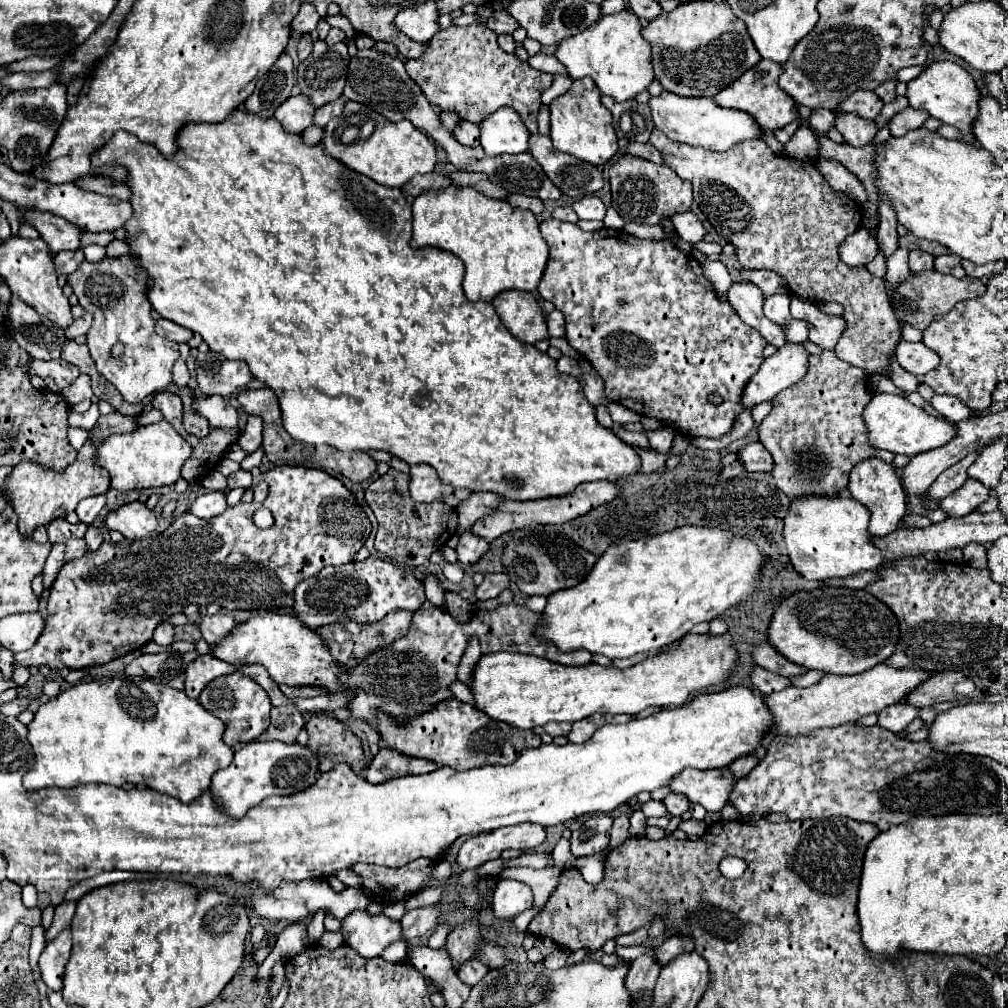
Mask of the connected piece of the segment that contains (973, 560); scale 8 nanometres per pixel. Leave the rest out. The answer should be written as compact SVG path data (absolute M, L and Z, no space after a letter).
M970 543L970 545L966 545L966 547L962 549L962 553L964 553L964 561L966 561L968 565L972 565L972 567L976 567L976 569L986 569L986 567L988 567L988 559L986 559L988 549L986 549L984 545L980 545L980 543Z

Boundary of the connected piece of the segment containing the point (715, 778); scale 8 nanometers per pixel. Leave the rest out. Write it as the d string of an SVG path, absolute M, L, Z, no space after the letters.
M728 767L720 769L684 769L672 783L674 793L682 793L690 803L700 803L706 811L720 811L726 797L736 785L736 777Z

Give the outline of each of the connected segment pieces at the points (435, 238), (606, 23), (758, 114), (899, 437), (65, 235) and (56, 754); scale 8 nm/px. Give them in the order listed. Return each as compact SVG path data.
M450 185L446 189L434 189L420 193L412 203L412 247L438 247L444 251L454 253L460 257L466 265L466 275L462 281L464 295L470 301L492 301L498 293L508 289L520 289L520 291L536 291L538 283L544 275L550 249L546 241L542 239L538 231L538 219L532 211L526 211L520 207L512 207L508 201L490 199L482 193L478 193L472 187L456 187Z
M634 13L604 15L598 25L562 41L556 49L556 57L566 65L572 79L592 77L604 95L612 95L616 101L628 101L646 91L650 81L654 81L650 45L640 35L640 29L640 19Z
M760 59L752 69L748 69L740 79L736 79L732 85L728 85L726 89L722 89L714 101L722 107L730 107L730 109L740 109L750 113L752 117L756 117L758 125L766 131L776 131L782 129L784 125L792 123L798 119L798 109L796 103L790 99L790 95L786 91L782 91L778 87L778 77L782 75L782 65L768 61L768 59Z
M874 393L870 403L862 411L862 419L868 429L868 439L874 447L886 449L892 453L902 453L914 457L918 453L942 447L954 437L954 429L948 421L940 421L926 413L924 409L912 405L902 395L888 395L888 393Z
M26 211L24 221L40 233L40 237L46 241L50 253L58 253L62 249L70 249L70 251L78 249L82 229L70 225L68 221L62 221L62 217L54 217L52 213Z
M122 675L108 681L84 681L42 703L34 713L34 719L28 725L28 741L32 743L36 763L34 769L26 773L24 785L28 789L42 789L48 785L70 789L80 783L106 783L118 787L134 783L178 797L182 803L190 803L210 787L212 775L218 769L232 763L234 751L222 741L224 729L224 723L210 715L198 699L190 699L184 691L168 685L156 685L146 677Z

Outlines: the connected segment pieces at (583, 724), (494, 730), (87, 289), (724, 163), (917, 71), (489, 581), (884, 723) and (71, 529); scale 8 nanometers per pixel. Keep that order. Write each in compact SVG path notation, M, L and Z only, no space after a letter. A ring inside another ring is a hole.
M602 715L586 717L586 719L578 721L578 723L572 723L572 731L570 731L568 739L570 739L572 743L584 743L584 741L588 741L588 739L594 735L594 731L600 729L602 725L606 725L606 723L628 723L630 719L632 719L632 717L622 717L622 715L618 715L618 717L602 717Z
M458 699L442 701L426 715L412 719L410 723L398 725L388 715L376 713L378 719L378 733L386 741L390 749L402 751L410 757L430 759L436 765L448 765L456 771L464 771L470 767L482 765L508 765L520 757L520 753L528 747L540 747L542 741L532 731L514 729L502 721L494 721L480 709L460 703Z
M106 255L98 263L84 261L68 275L68 285L78 297L78 303L94 317L86 335L86 345L96 369L122 393L128 403L138 403L152 393L164 391L164 387L172 383L172 365L180 357L178 343L164 339L154 331L156 321L150 315L152 305L142 293L142 281L138 281L136 271L138 265L134 265L134 257ZM116 343L124 345L124 353L118 359L112 359L110 349Z
M654 129L650 135L650 145L662 153L666 165L674 169L680 179L690 179L694 185L694 201L700 205L712 227L736 247L736 257L744 269L772 269L788 281L792 293L806 297L812 303L842 303L846 331L834 349L836 357L860 367L866 375L890 377L890 361L902 339L902 327L890 307L884 279L870 275L866 267L852 269L838 257L838 245L846 235L854 233L862 221L862 209L856 201L846 197L846 193L830 189L828 181L816 171L812 161L804 163L798 159L780 157L772 153L762 139L746 141L746 145L738 145L738 149L730 149L726 153L712 153L672 141L660 129Z
M911 66L906 67L906 69L900 69L898 71L898 81L904 81L904 83L908 83L908 81L912 81L914 77L918 77L923 71L925 67L923 66Z
M488 573L484 577L484 581L476 587L476 597L480 601L486 601L486 599L494 599L498 597L504 589L508 589L510 585L510 577L506 573Z
M894 703L886 709L882 709L878 713L878 727L882 729L888 729L892 733L900 733L904 731L912 719L918 715L918 709L914 709L912 705L906 705L906 703Z
M64 519L50 521L50 527L48 527L50 543L66 543L66 541L70 541L74 537L84 537L84 533L86 533L86 525L82 525L82 523L70 525Z

